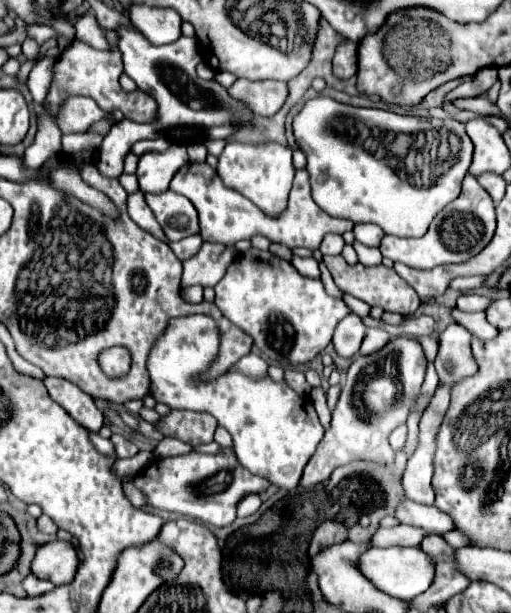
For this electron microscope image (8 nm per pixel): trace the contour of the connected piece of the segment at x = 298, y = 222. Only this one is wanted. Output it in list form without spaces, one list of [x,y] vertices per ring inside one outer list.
[[[189,162],[189,164],[181,166],[169,188],[193,202],[195,210],[199,212],[201,238],[205,242],[221,242],[225,246],[233,246],[239,240],[251,240],[255,234],[261,234],[261,236],[269,238],[272,243],[283,244],[289,248],[305,246],[309,250],[317,250],[325,234],[329,234],[329,232],[343,234],[347,230],[353,230],[353,226],[355,226],[349,220],[339,220],[339,218],[325,214],[313,202],[311,190],[309,190],[309,172],[305,168],[295,172],[289,206],[279,216],[269,216],[269,214],[261,212],[251,200],[243,198],[237,190],[223,186],[217,172],[207,164],[191,164]]]

